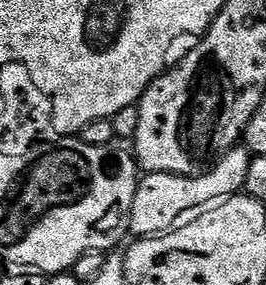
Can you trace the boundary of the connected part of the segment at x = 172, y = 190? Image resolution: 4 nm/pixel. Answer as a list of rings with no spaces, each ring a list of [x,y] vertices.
[[[234,147],[224,157],[220,158],[212,168],[200,173],[198,177],[184,177],[170,173],[145,173],[138,180],[135,203],[131,203],[129,233],[137,239],[168,233],[186,215],[192,214],[194,211],[204,210],[226,197],[238,196],[245,187],[250,156],[248,149]]]

